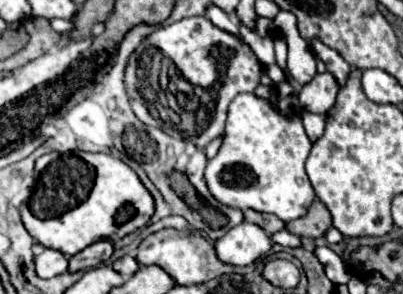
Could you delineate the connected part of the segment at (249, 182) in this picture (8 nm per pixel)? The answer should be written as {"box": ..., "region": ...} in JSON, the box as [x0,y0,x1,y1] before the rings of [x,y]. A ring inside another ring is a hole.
{"box":[206,92,316,222],"region":[[[254,92],[238,94],[230,106],[224,142],[218,154],[208,160],[206,184],[216,200],[232,208],[268,212],[284,222],[302,218],[316,194],[304,172],[312,142],[304,132],[298,112],[282,114],[268,100]]]}

